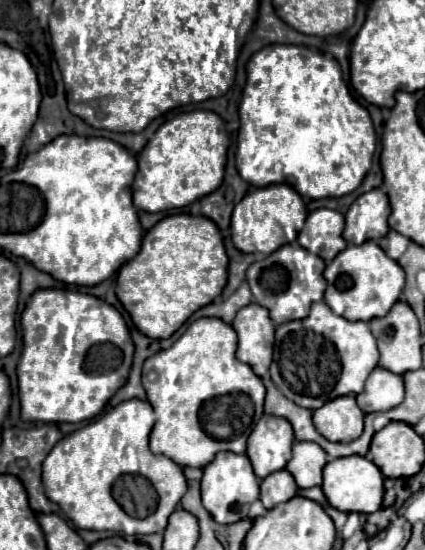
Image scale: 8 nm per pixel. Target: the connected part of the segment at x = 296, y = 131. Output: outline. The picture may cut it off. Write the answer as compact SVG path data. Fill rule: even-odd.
M273 44L273 46L265 46L263 50L255 52L247 64L247 84L243 90L243 100L239 104L239 120L241 120L241 128L239 128L239 136L237 136L237 170L241 174L241 178L253 186L271 186L271 184L289 184L293 188L297 188L297 192L305 198L331 198L331 196L345 196L349 192L353 192L365 178L367 170L371 168L371 158L373 152L377 148L377 136L375 136L375 128L371 122L371 116L367 112L365 106L357 104L357 100L351 96L343 74L341 74L341 66L335 58L327 58L321 52L313 52L307 46L293 46L293 44Z

